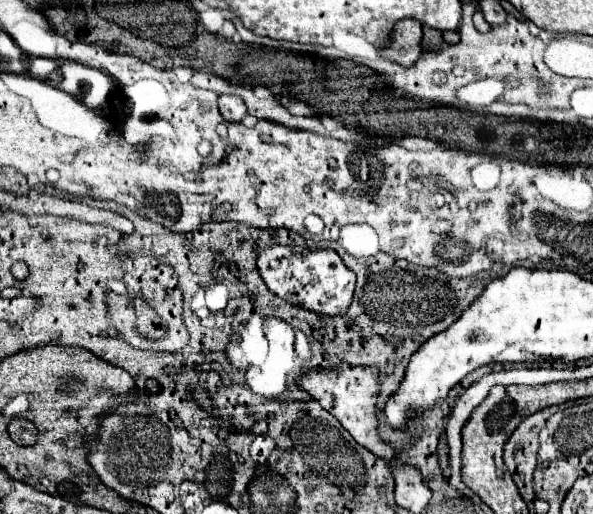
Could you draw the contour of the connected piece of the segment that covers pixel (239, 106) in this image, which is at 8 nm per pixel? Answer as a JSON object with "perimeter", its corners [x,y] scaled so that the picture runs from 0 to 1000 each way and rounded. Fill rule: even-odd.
{"perimeter":[[[378,183],[368,191],[368,206],[371,206],[371,222],[388,237],[408,237],[408,230],[415,226],[415,202],[405,187]]]}

